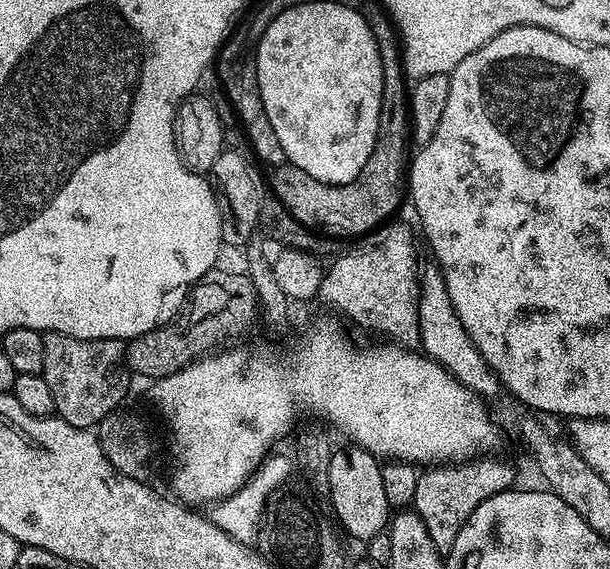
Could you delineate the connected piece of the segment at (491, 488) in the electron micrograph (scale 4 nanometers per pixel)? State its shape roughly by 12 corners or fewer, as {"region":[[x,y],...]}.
{"region":[[503,459],[431,465],[413,510],[441,553],[481,501],[516,486]]}

